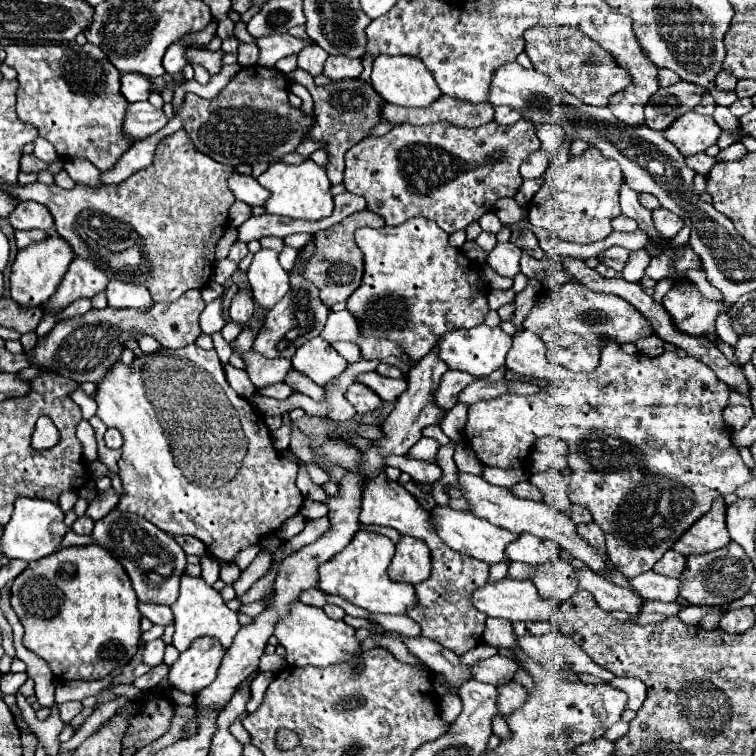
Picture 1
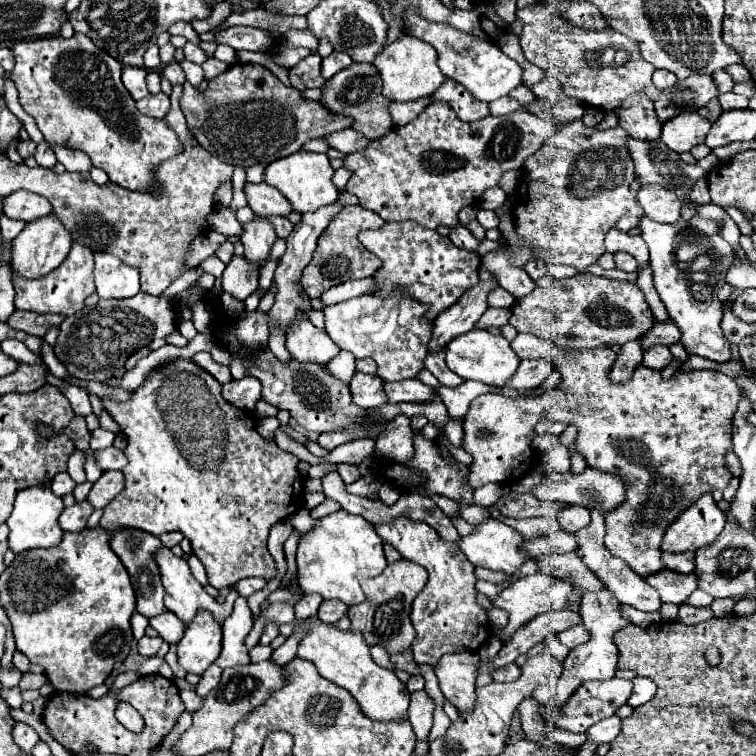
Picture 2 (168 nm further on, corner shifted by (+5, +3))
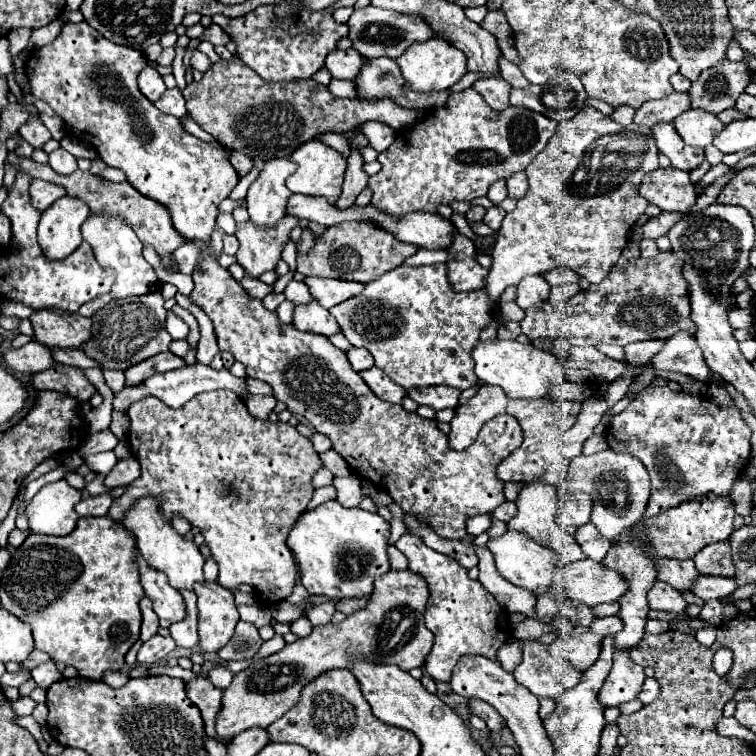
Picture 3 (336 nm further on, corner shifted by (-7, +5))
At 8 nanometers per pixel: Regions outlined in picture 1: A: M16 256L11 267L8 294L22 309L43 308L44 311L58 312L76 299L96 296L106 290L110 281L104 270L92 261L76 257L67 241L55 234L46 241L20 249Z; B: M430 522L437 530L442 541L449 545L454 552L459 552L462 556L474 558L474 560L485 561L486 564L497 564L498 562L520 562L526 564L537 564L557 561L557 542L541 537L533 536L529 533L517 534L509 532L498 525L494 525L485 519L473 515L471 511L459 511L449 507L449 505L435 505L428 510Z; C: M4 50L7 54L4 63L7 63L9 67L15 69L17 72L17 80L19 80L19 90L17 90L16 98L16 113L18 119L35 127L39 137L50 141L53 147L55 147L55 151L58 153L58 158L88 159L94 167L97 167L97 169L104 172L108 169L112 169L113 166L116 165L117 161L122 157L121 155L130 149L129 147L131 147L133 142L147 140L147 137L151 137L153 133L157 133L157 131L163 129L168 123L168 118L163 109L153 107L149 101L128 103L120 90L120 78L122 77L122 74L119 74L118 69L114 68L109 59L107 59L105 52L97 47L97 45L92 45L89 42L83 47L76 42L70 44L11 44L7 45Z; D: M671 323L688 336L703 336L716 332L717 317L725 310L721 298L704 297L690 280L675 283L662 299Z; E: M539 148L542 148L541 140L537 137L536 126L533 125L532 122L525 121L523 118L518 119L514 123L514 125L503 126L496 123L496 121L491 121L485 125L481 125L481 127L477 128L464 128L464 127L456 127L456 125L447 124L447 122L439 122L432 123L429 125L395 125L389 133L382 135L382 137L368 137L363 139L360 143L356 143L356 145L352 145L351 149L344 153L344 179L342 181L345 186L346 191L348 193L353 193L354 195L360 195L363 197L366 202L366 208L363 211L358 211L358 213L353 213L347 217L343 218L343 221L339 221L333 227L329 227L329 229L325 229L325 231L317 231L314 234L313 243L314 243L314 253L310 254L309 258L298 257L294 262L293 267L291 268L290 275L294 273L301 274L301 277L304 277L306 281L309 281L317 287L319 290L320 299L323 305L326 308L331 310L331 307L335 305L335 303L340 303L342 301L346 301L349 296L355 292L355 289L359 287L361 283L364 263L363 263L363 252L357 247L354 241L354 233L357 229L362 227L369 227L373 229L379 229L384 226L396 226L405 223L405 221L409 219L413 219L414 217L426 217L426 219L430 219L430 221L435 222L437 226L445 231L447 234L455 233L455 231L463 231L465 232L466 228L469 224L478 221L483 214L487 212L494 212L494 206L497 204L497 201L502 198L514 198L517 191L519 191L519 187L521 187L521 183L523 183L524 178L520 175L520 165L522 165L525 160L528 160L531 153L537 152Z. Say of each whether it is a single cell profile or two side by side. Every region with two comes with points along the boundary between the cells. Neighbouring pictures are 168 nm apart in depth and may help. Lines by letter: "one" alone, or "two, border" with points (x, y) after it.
A: two, border (75, 256), (69, 263), (56, 290), (42, 307)
B: two, border (518, 534), (516, 539), (504, 549), (507, 560)
C: two, border (128, 103), (124, 110), (121, 134), (132, 142)
D: one
E: two, border (366, 208), (376, 212), (383, 219), (385, 225)

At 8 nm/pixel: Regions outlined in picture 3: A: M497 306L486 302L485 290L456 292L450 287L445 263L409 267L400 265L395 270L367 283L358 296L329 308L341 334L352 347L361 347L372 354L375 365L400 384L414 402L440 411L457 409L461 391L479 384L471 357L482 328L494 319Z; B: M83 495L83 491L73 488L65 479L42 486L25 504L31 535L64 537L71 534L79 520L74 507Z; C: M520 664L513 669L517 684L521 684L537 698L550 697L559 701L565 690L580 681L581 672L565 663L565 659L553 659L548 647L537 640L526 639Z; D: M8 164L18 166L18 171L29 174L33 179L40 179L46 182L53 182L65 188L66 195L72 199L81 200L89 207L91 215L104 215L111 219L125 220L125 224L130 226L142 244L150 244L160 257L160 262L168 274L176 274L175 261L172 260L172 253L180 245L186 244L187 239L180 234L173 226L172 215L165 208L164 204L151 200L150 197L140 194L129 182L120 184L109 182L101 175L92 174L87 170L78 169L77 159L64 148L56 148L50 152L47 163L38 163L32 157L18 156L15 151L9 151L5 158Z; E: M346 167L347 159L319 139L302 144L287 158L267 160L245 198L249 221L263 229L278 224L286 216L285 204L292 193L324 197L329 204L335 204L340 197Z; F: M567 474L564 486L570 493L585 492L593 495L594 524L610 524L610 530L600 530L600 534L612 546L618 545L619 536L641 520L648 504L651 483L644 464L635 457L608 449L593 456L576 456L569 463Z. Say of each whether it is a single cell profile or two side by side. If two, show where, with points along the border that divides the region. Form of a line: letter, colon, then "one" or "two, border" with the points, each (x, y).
A: two, border (407, 391), (411, 387), (439, 384), (450, 385), (460, 391)
B: one
C: one
D: two, border (47, 162), (55, 171), (64, 175), (77, 169)
E: two, border (289, 157), (295, 168), (284, 182), (292, 192)
F: one

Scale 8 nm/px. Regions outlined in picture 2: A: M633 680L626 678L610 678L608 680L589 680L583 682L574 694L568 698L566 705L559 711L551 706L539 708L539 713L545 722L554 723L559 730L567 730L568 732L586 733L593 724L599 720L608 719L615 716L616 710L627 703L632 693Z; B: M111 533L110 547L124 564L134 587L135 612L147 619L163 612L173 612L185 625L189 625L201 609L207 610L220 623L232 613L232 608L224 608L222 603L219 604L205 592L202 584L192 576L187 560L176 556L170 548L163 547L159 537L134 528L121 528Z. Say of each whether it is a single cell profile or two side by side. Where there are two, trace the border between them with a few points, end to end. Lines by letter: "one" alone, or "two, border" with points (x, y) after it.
A: one
B: two, border (162, 547), (152, 556), (158, 567), (161, 585), (164, 590), (163, 604), (169, 611)

